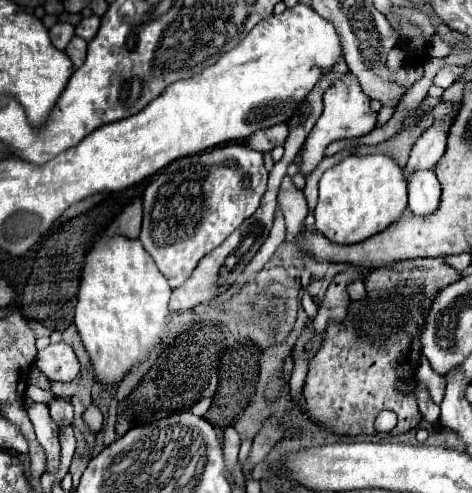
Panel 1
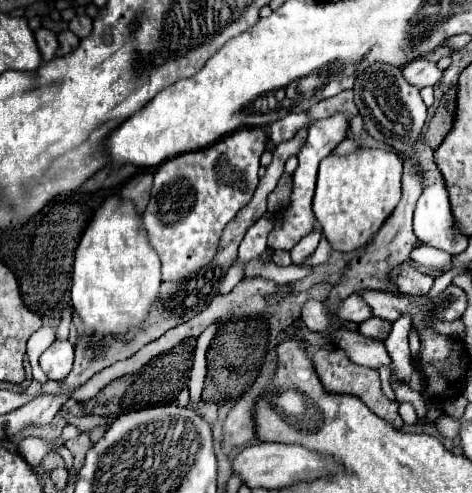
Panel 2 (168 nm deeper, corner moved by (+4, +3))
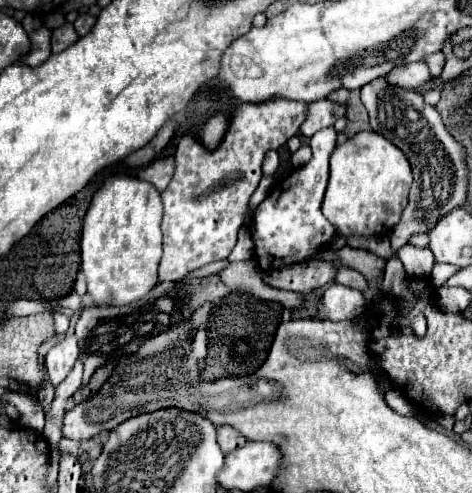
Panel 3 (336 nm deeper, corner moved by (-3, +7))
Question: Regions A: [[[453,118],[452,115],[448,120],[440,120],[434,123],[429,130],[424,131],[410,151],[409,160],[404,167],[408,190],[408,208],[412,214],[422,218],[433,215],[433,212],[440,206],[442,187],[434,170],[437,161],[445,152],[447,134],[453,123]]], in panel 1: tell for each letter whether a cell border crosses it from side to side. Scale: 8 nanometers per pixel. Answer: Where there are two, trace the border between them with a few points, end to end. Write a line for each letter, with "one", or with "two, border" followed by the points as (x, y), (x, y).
A: two, border (433, 170), (414, 170), (406, 176)

